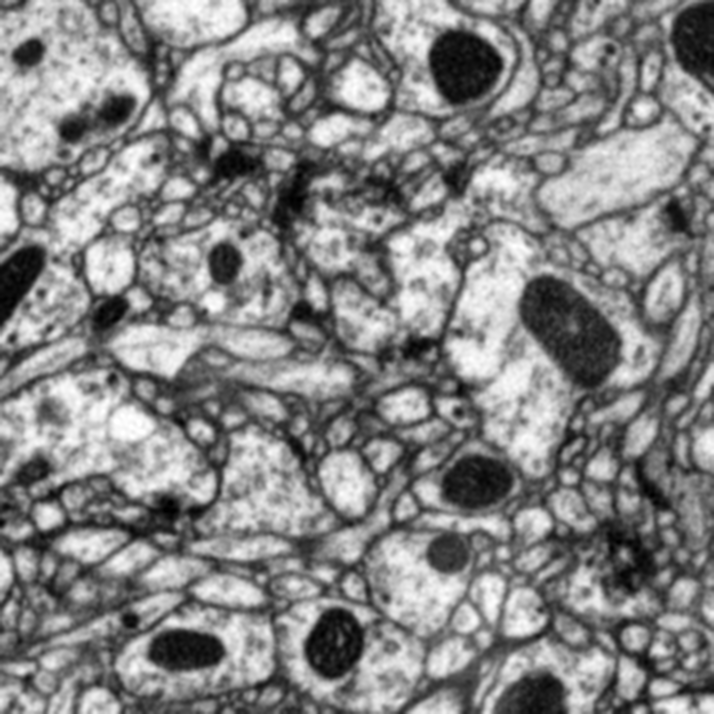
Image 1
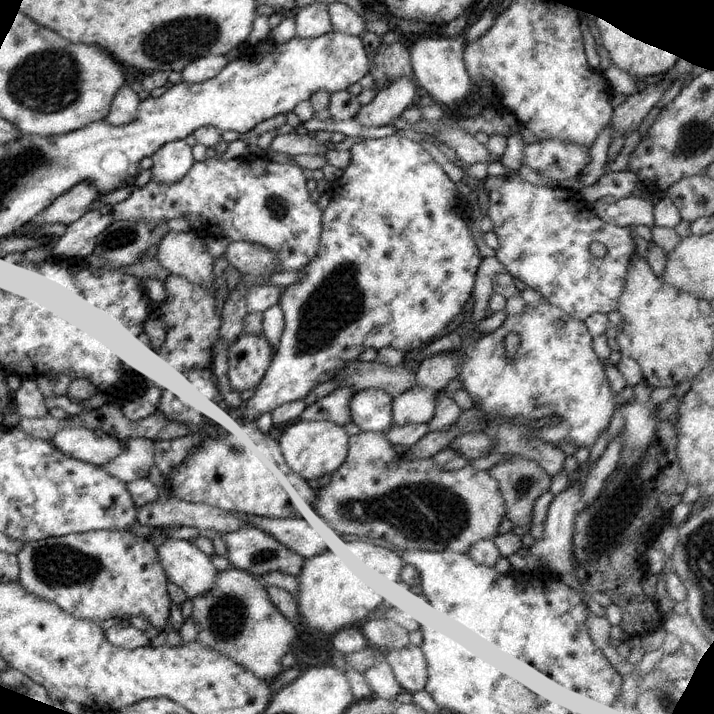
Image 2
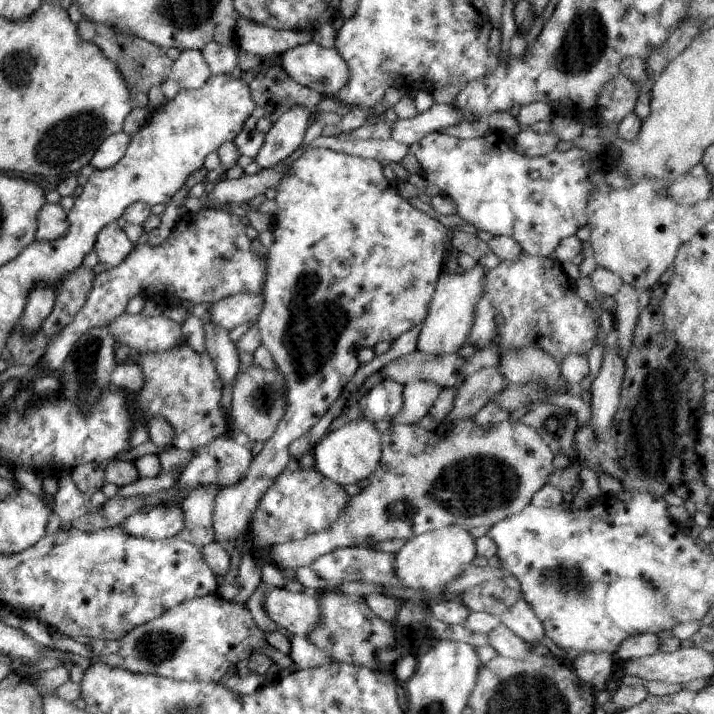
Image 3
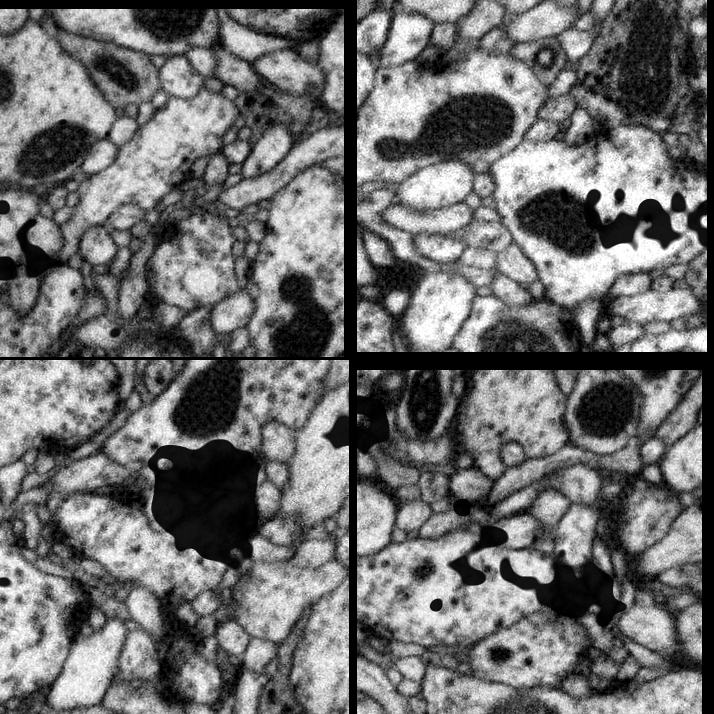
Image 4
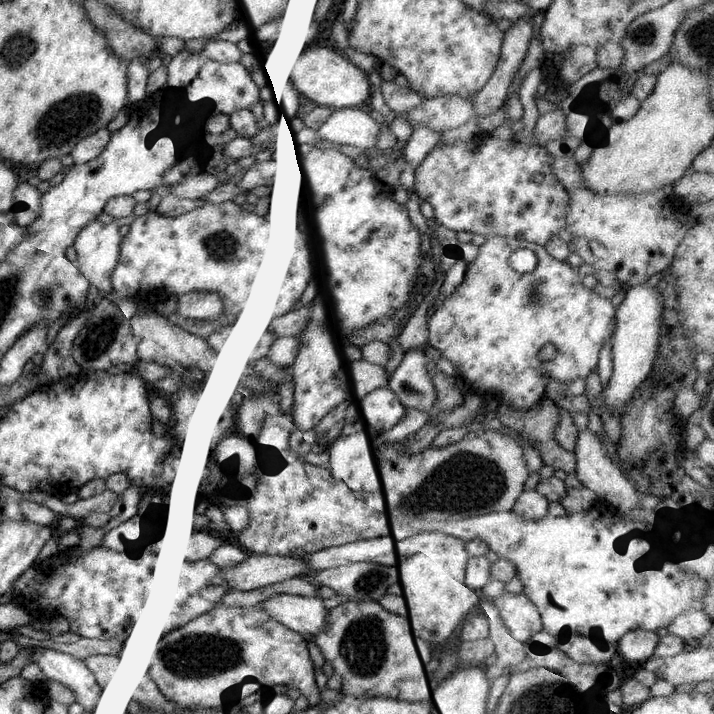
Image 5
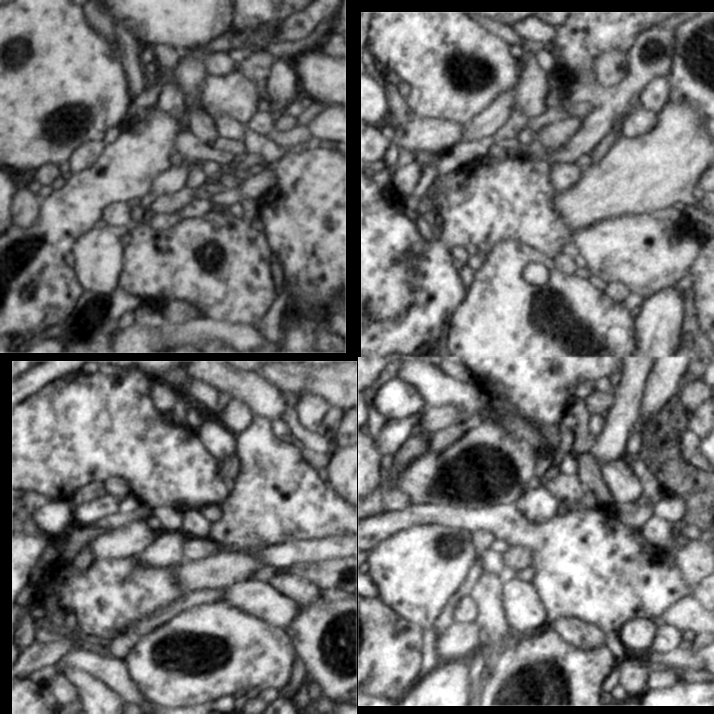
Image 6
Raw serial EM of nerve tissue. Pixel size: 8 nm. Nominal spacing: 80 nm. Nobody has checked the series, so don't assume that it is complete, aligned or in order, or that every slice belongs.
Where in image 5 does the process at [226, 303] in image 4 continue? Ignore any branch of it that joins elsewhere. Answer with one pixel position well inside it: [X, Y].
[200, 307]

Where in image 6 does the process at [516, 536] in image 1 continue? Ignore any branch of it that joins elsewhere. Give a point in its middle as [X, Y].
[537, 504]

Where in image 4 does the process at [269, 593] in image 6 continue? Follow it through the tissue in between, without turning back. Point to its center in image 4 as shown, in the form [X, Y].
[653, 628]

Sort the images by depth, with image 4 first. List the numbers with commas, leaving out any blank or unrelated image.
4, 3, 2, 5, 6, 1

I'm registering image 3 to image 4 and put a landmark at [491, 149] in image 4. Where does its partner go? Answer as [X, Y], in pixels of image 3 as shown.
[498, 511]

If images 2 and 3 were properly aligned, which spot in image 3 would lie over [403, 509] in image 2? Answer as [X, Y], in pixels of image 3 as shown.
[453, 488]

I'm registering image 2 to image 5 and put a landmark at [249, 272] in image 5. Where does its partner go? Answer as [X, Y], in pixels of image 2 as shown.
[289, 242]

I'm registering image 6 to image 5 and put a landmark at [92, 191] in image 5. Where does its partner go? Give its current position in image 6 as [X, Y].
[94, 196]

